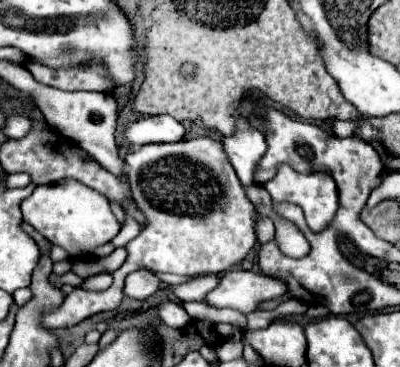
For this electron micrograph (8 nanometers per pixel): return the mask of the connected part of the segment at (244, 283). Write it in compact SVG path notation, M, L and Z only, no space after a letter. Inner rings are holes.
M233 268L225 272L221 276L219 286L207 294L207 304L215 308L233 308L241 314L249 314L257 310L261 302L277 300L283 294L285 288L281 288L277 280L269 280L267 276L241 268Z

